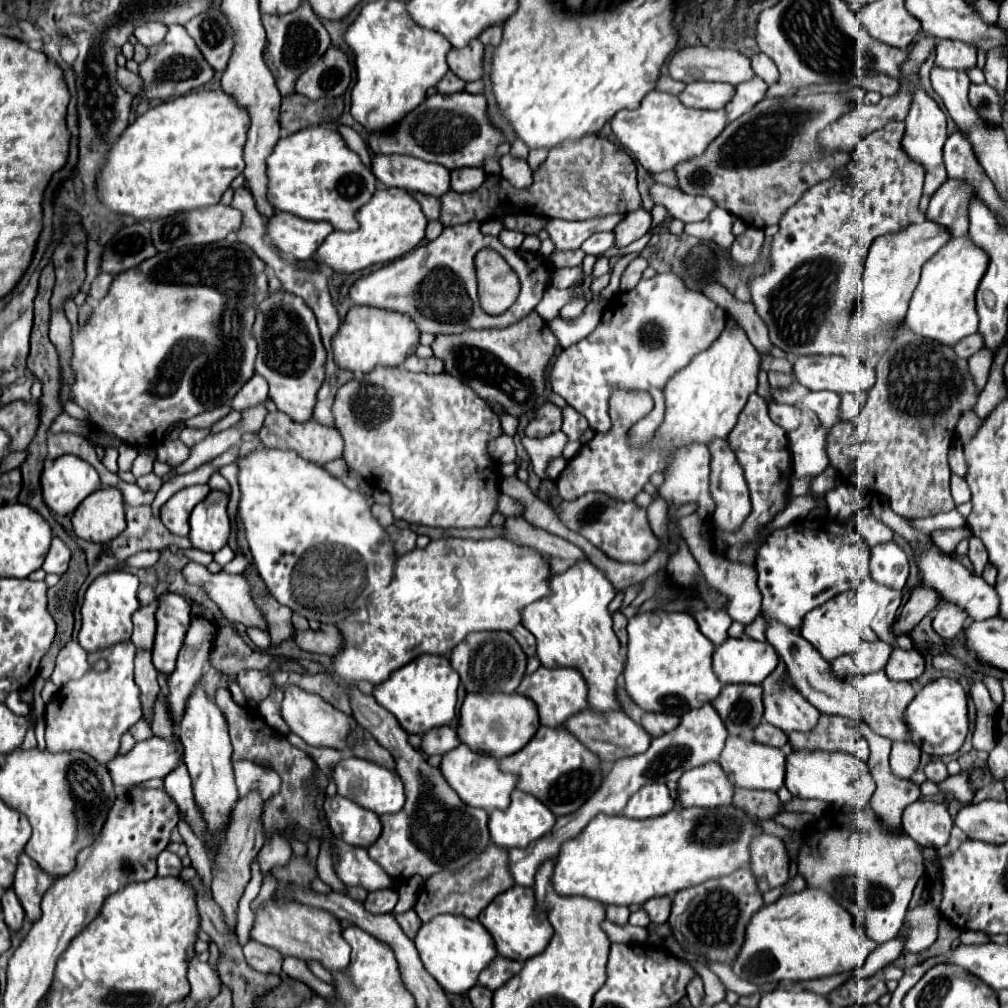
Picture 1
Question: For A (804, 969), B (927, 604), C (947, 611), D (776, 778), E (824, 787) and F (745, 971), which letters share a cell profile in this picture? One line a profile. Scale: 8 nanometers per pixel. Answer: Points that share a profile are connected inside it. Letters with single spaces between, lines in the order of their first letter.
A F
B
C
D
E

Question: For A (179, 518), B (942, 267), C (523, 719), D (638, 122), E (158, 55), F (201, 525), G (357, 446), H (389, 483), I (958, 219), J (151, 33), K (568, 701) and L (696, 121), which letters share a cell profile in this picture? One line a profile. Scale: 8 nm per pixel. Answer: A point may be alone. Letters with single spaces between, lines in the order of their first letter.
A
B
C
D L
E
F
G H
I
J
K

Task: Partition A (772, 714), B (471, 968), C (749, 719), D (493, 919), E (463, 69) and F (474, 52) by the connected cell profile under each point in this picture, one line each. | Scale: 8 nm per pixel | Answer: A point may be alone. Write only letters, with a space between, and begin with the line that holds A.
A
B
C
D
E F

